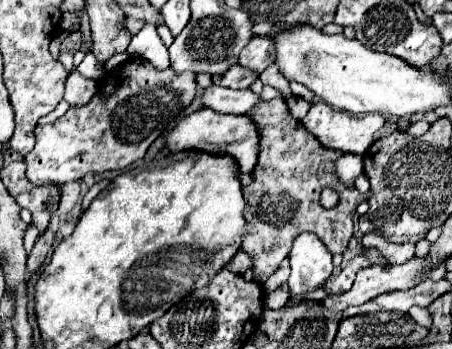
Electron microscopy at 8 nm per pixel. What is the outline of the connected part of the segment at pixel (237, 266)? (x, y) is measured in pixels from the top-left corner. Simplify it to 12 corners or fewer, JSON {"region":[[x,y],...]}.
{"region":[[241,250],[227,264],[235,274],[245,274],[253,260]]}

